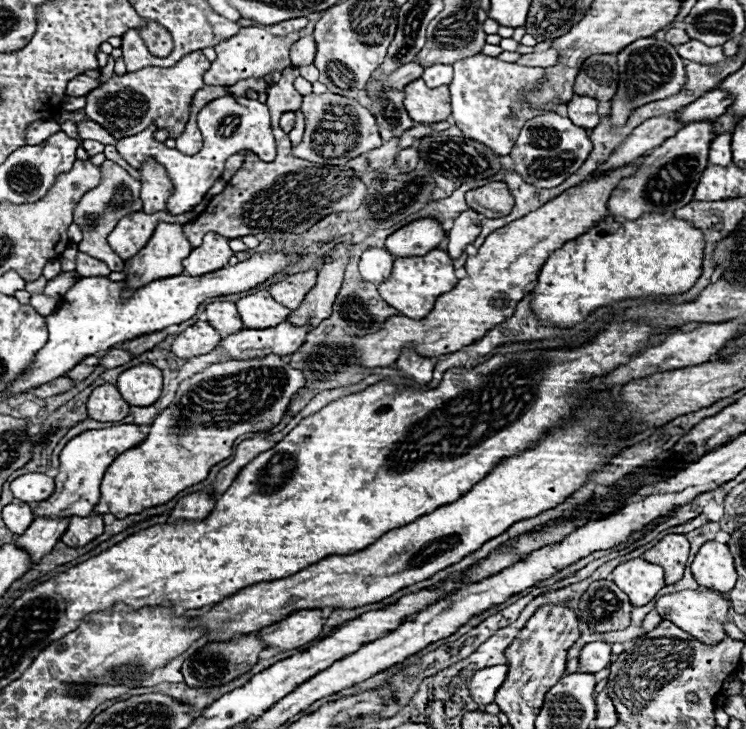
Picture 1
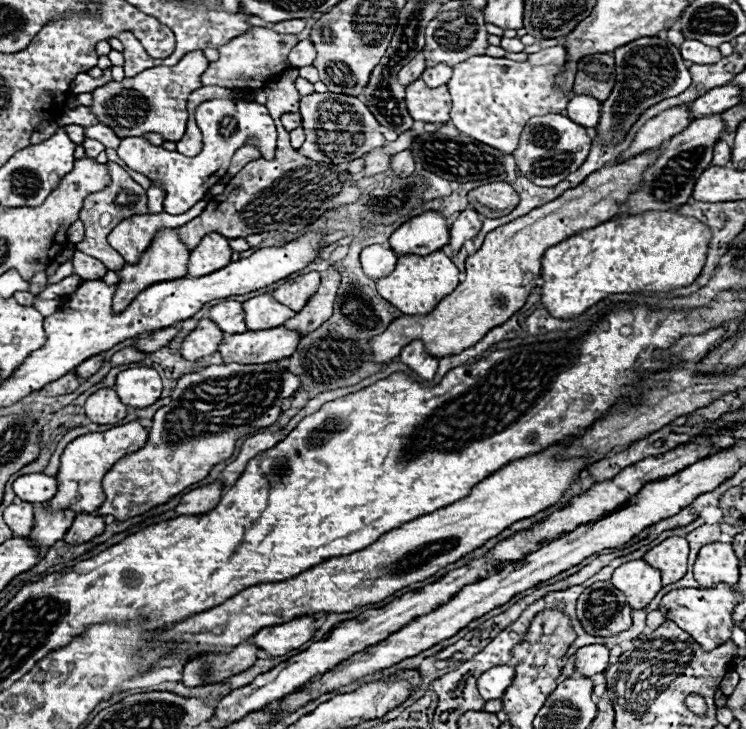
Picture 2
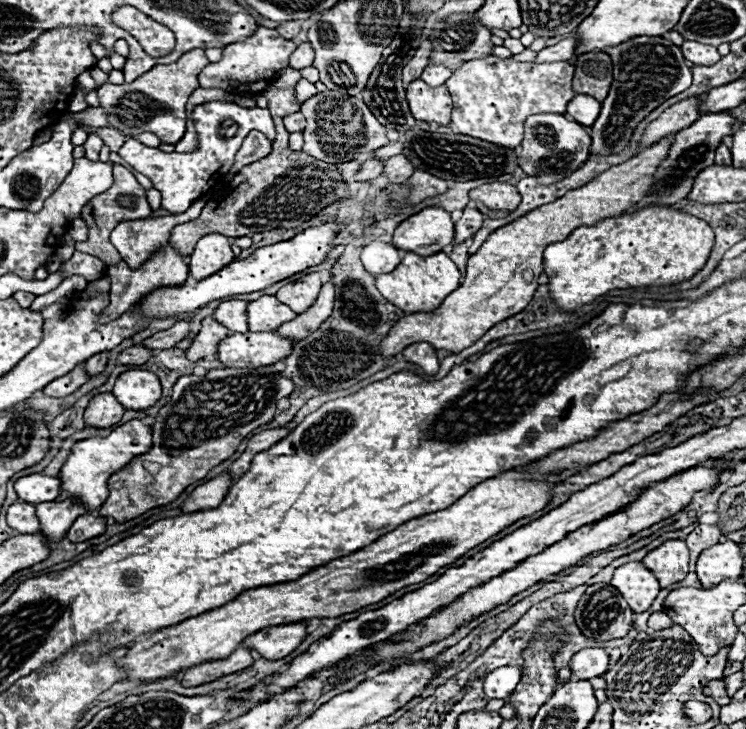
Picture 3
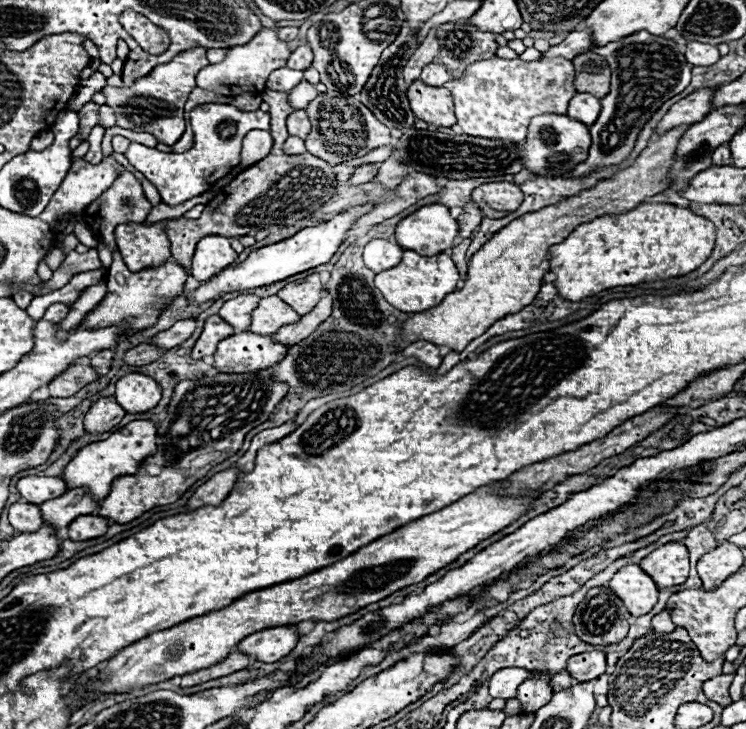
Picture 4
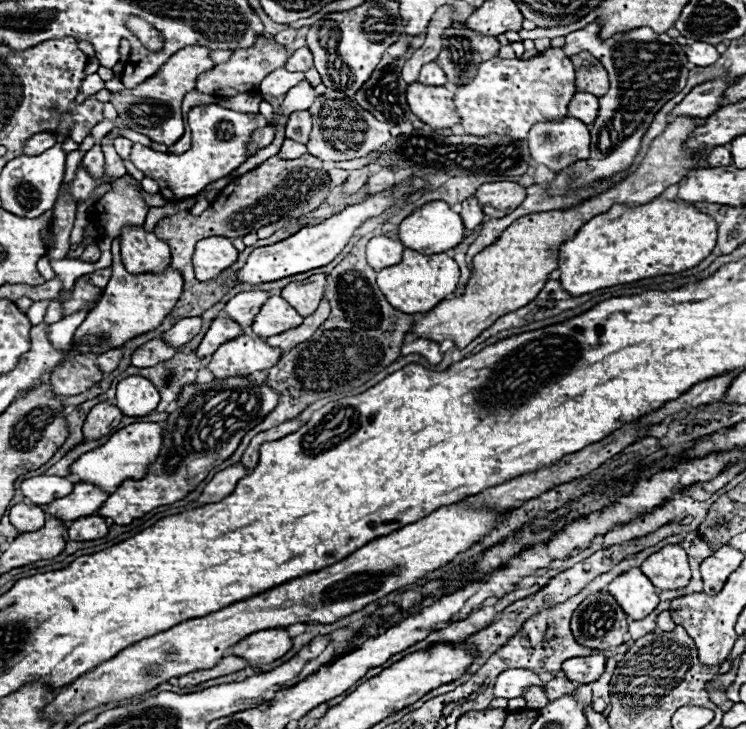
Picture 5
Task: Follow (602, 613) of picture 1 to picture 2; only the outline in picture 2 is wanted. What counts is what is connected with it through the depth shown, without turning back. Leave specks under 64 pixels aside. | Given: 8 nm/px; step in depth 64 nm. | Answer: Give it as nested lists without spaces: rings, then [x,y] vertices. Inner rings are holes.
[[[594,582],[578,598],[578,620],[592,636],[616,636],[632,626],[632,608],[626,596],[610,582]]]

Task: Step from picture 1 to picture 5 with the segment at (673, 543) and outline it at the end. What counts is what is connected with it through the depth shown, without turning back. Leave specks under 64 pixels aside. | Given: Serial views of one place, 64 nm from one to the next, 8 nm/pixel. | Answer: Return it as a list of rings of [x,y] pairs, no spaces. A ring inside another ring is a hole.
[[[680,544],[664,546],[656,554],[648,556],[640,570],[658,590],[678,590],[690,582],[688,556]]]

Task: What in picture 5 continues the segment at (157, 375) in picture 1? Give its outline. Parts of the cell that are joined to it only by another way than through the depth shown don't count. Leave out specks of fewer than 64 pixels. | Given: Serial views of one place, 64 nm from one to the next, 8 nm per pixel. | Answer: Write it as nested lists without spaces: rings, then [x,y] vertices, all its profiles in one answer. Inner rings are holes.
[[[130,376],[118,384],[116,400],[116,406],[122,410],[124,416],[146,416],[156,410],[160,394],[150,380],[142,376]]]

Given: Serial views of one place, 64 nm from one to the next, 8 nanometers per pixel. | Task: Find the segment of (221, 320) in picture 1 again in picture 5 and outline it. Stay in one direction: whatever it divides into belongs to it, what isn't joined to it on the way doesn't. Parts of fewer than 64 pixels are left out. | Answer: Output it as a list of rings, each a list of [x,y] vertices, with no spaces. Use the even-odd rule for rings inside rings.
[[[250,290],[236,294],[224,308],[224,314],[228,314],[232,320],[236,320],[240,326],[250,326],[254,322],[256,312],[262,308],[262,304],[272,296],[272,292],[264,290]]]

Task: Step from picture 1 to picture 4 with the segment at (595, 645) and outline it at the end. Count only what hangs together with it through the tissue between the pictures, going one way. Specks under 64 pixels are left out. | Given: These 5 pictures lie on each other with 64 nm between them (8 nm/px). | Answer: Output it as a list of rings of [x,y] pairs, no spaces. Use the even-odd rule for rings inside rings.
[[[586,652],[586,654],[572,656],[566,664],[566,670],[578,682],[594,680],[594,678],[602,676],[606,670],[606,654],[604,652]]]

